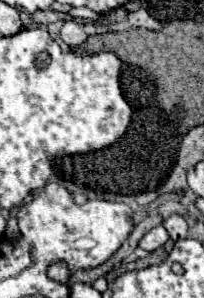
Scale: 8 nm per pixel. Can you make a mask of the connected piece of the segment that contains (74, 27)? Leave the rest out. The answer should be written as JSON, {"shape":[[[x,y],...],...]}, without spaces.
{"shape":[[[66,20],[64,26],[62,26],[62,30],[60,30],[60,38],[62,38],[68,46],[78,46],[78,44],[82,44],[82,42],[88,38],[88,34],[84,32],[84,26],[82,26],[80,22],[76,22],[76,20]]]}

